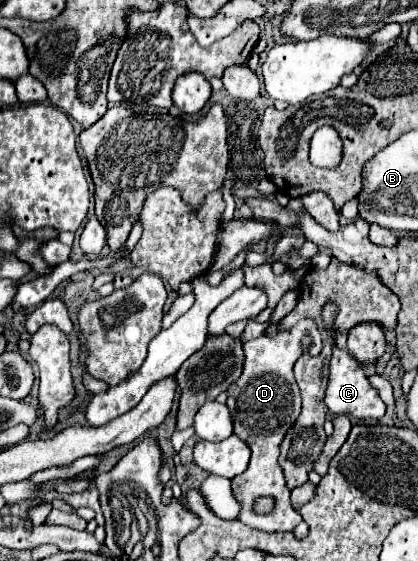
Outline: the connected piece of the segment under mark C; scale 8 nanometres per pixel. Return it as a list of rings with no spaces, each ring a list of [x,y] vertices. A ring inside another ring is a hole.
[[[336,344],[332,346],[332,358],[328,362],[328,386],[326,386],[324,404],[332,416],[346,414],[356,420],[366,420],[366,418],[378,420],[386,414],[386,404],[380,400],[378,392],[370,386],[362,366],[346,350],[340,350]]]

